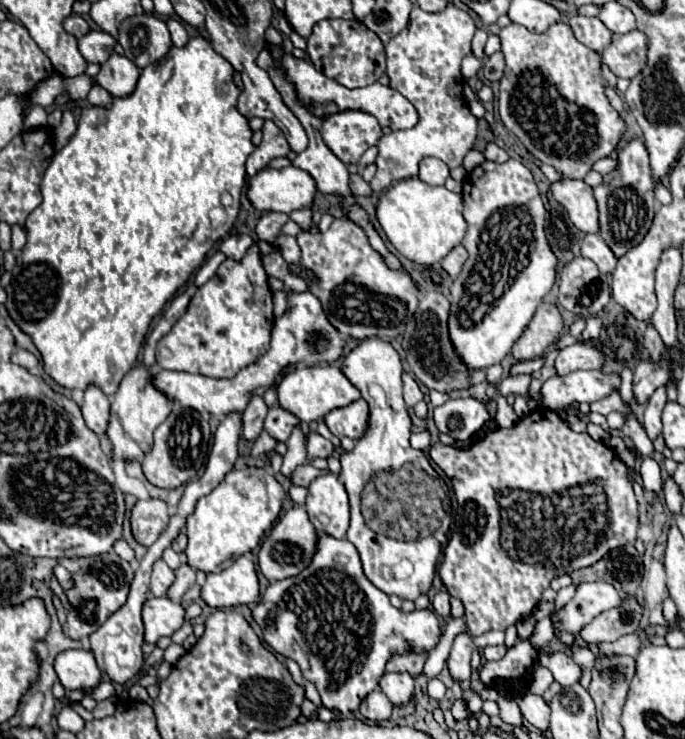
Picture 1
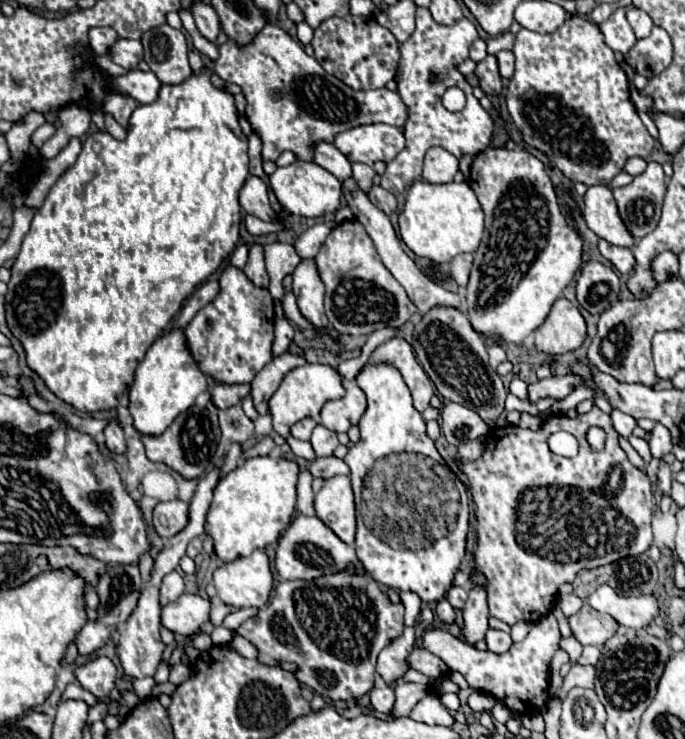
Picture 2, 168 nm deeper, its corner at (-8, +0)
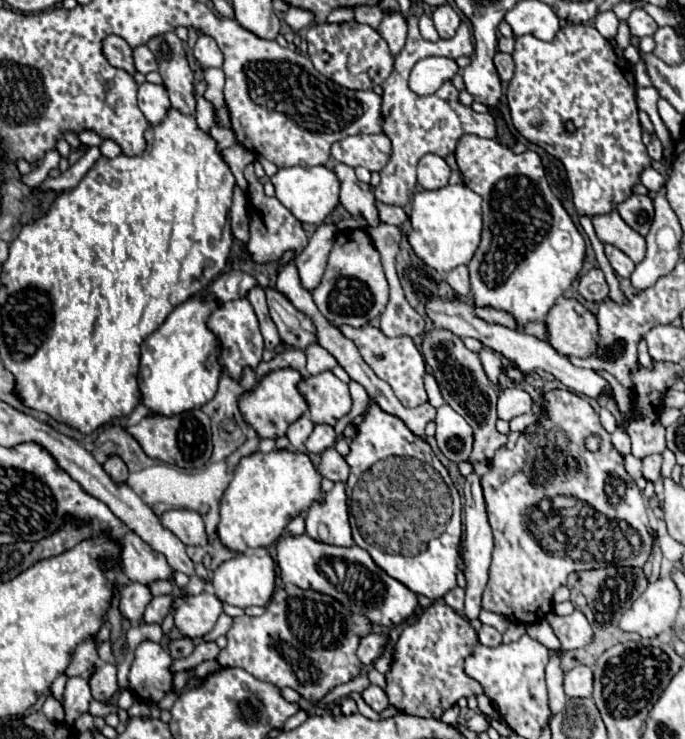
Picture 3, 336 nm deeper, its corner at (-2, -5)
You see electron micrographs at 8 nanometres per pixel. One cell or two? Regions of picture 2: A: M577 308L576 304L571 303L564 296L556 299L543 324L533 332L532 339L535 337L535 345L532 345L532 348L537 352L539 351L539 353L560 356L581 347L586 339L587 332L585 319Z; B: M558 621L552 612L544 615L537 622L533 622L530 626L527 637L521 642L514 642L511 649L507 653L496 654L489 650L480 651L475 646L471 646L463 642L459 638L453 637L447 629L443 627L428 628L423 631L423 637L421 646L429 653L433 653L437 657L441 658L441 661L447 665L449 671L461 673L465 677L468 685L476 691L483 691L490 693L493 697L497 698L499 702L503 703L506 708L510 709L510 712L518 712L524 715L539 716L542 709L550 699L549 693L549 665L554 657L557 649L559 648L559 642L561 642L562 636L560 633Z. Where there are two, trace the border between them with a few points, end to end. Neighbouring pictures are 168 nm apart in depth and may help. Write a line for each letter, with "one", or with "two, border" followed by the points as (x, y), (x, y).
A: one
B: one

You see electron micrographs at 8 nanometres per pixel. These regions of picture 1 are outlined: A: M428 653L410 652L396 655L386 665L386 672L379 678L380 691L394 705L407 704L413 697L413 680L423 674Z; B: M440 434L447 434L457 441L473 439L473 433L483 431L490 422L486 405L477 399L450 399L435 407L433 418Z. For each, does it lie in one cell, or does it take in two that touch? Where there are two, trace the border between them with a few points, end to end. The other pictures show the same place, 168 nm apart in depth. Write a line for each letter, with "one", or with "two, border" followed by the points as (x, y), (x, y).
A: two, border (386, 672), (406, 671), (413, 678)
B: one

